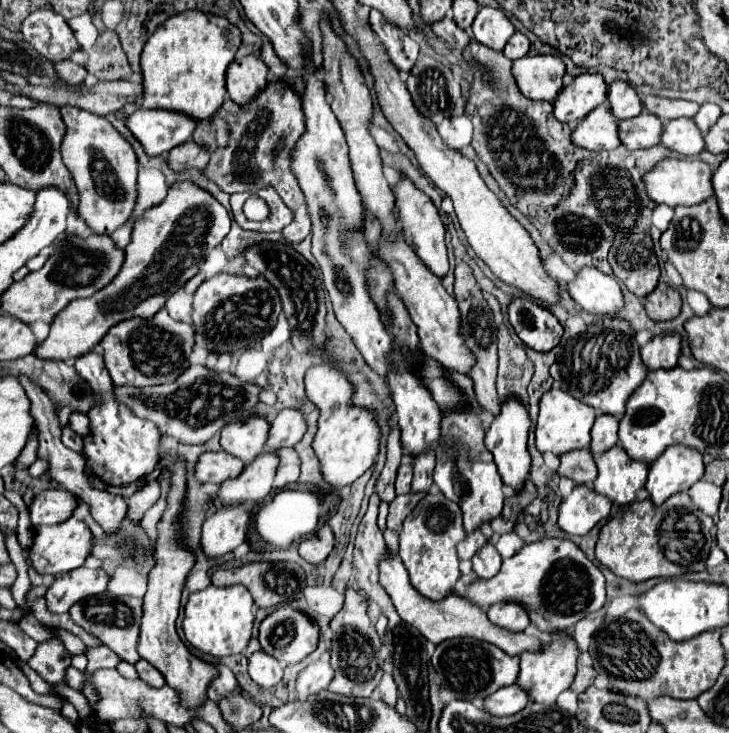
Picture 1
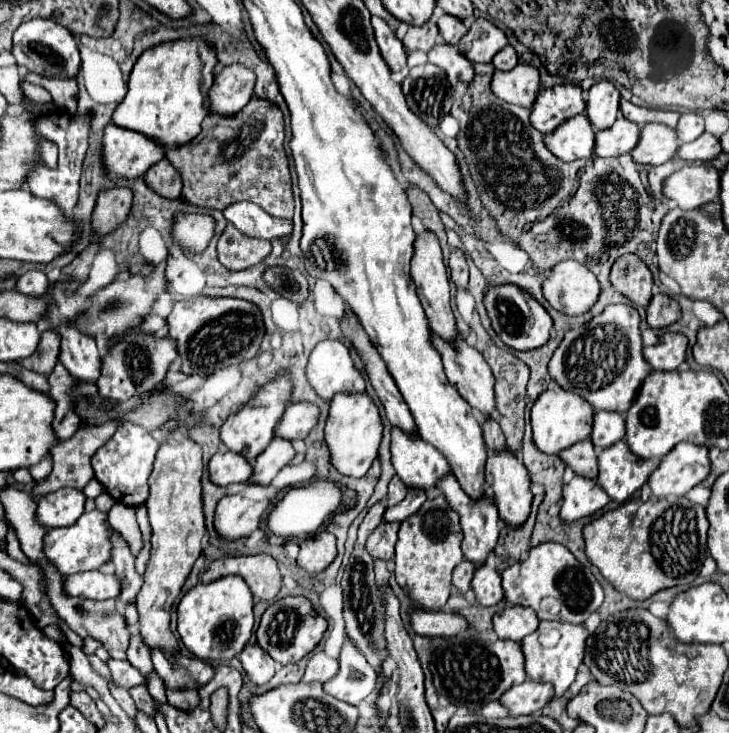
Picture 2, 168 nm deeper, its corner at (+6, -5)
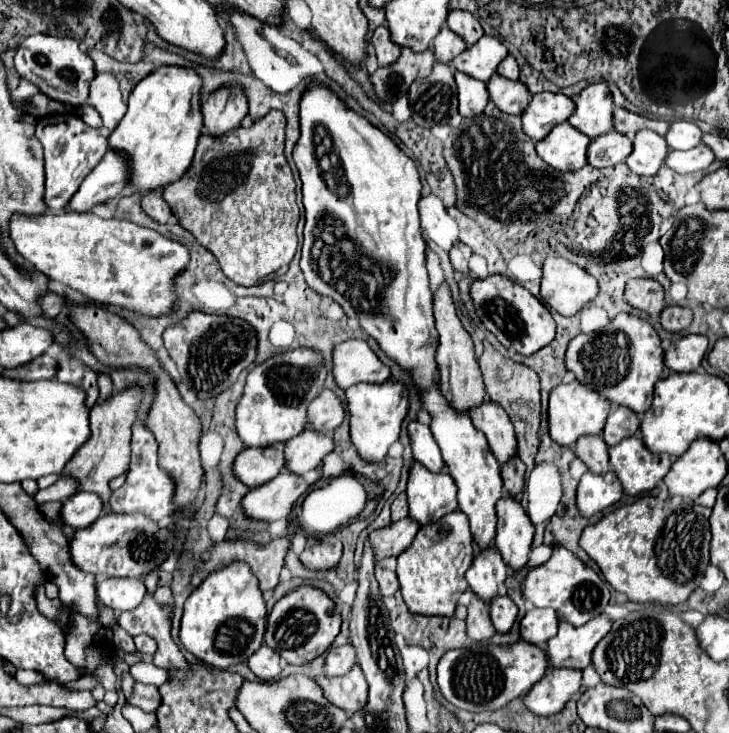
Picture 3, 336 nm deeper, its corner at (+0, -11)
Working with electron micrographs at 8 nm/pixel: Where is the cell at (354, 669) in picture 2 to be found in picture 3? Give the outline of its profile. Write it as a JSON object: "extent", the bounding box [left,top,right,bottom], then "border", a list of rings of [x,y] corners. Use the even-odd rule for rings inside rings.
{"extent":[318,665,368,715],"border":[[[354,665],[348,675],[330,679],[324,677],[318,681],[318,685],[324,689],[324,697],[344,709],[346,713],[354,715],[368,703],[368,683],[364,679],[364,673],[360,671],[360,665]]]}

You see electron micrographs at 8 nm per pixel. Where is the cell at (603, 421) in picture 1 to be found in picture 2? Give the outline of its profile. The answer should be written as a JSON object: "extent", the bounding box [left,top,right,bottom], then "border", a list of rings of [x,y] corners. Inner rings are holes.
{"extent":[590,411,626,449],"border":[[[596,411],[590,439],[598,449],[614,445],[616,441],[624,439],[624,435],[626,435],[626,421],[622,413]]]}

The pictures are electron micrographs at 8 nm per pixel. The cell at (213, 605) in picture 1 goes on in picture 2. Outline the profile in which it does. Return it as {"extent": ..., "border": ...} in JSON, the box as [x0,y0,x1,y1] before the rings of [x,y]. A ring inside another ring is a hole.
{"extent":[178,577,254,661],"border":[[[242,577],[194,585],[178,603],[178,633],[186,649],[204,661],[228,661],[248,643],[254,625],[252,593]]]}

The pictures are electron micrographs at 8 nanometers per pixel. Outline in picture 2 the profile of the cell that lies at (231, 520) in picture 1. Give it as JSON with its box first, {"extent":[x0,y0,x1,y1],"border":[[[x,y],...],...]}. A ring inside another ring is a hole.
{"extent":[214,483,278,539],"border":[[[246,483],[244,491],[236,495],[226,495],[216,507],[214,525],[224,539],[248,537],[258,529],[262,515],[268,511],[270,501],[278,495],[274,485]]]}

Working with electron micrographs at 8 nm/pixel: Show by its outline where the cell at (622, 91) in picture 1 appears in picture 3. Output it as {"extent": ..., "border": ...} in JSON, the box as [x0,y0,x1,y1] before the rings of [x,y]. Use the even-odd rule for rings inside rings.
{"extent":[568,83,614,139],"border":[[[606,83],[588,85],[578,101],[576,111],[568,119],[576,129],[596,139],[614,129],[614,101]]]}

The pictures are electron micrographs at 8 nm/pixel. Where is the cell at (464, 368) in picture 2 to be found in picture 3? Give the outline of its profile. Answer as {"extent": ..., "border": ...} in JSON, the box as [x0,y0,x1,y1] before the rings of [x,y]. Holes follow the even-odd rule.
{"extent":[468,397,516,463],"border":[[[484,397],[484,403],[480,407],[472,407],[468,415],[476,429],[480,429],[486,435],[488,445],[496,455],[498,463],[504,463],[516,455],[514,427],[506,411],[498,403],[494,403],[490,397]]]}

